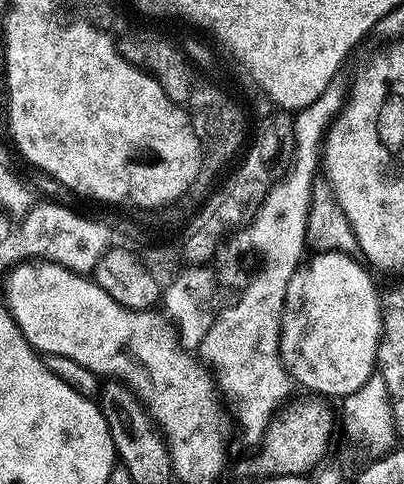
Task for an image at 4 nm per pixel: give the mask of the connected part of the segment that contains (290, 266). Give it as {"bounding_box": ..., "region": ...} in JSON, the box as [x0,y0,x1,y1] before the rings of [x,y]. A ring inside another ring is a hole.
{"bounding_box":[199,82,345,440],"region":[[[330,82],[325,92],[313,100],[313,104],[294,115],[296,155],[291,169],[267,193],[255,214],[255,221],[238,229],[241,231],[226,241],[221,252],[220,260],[222,254],[223,258],[217,271],[218,279],[223,284],[225,282],[241,289],[241,299],[234,308],[223,308],[216,315],[201,342],[199,354],[214,370],[226,397],[228,394],[233,400],[237,420],[249,440],[254,436],[256,439],[257,432],[267,429],[292,393],[293,379],[283,367],[279,355],[279,321],[283,318],[283,301],[289,280],[305,258],[303,250],[307,246],[311,185],[321,170],[319,149],[325,140],[325,133],[345,98],[345,86],[341,82]]]}

